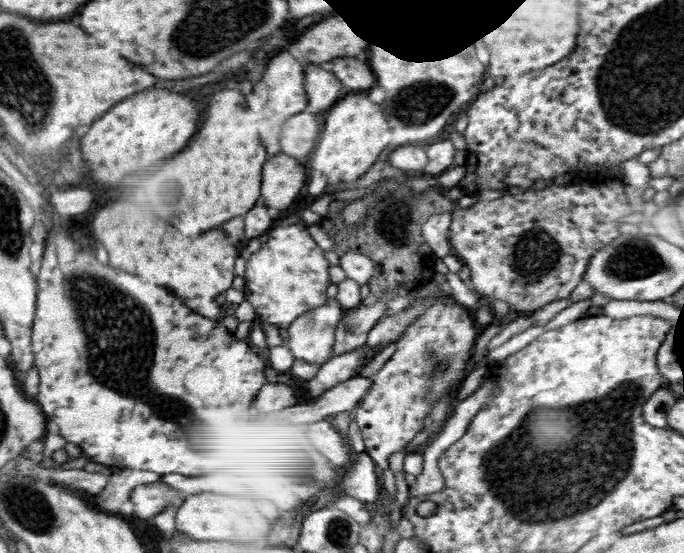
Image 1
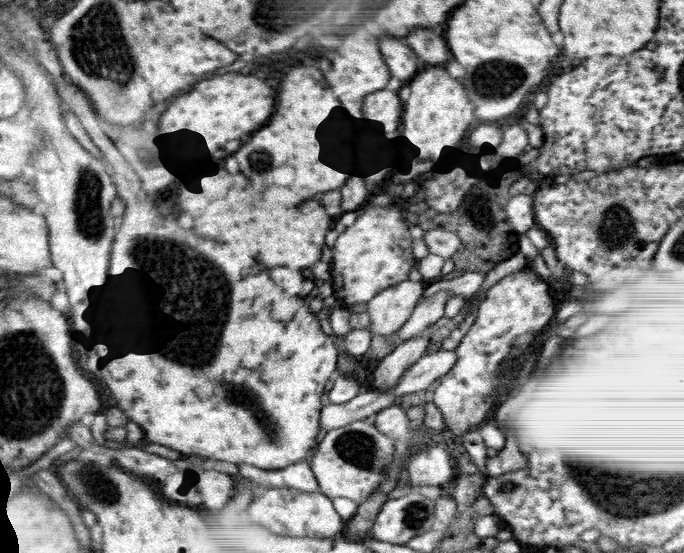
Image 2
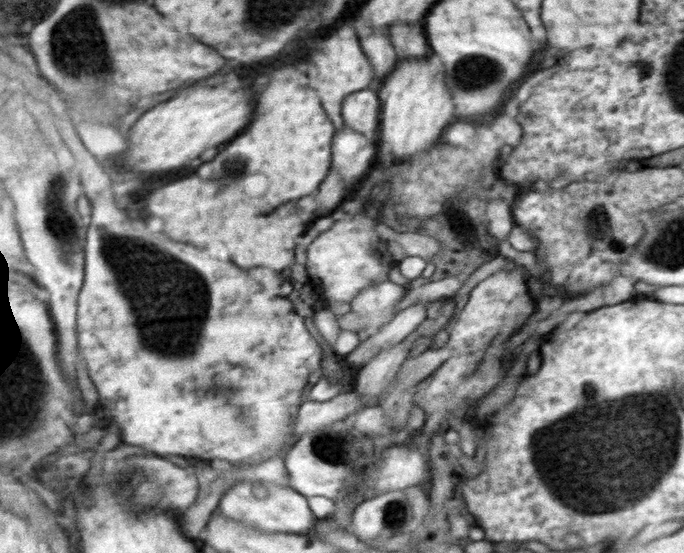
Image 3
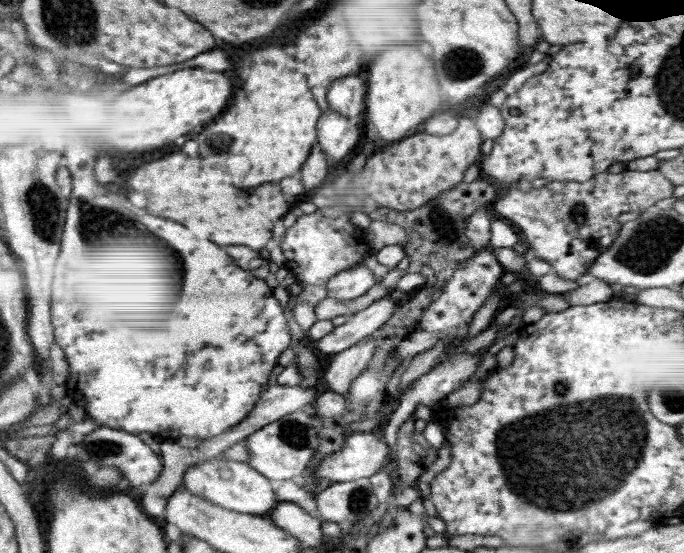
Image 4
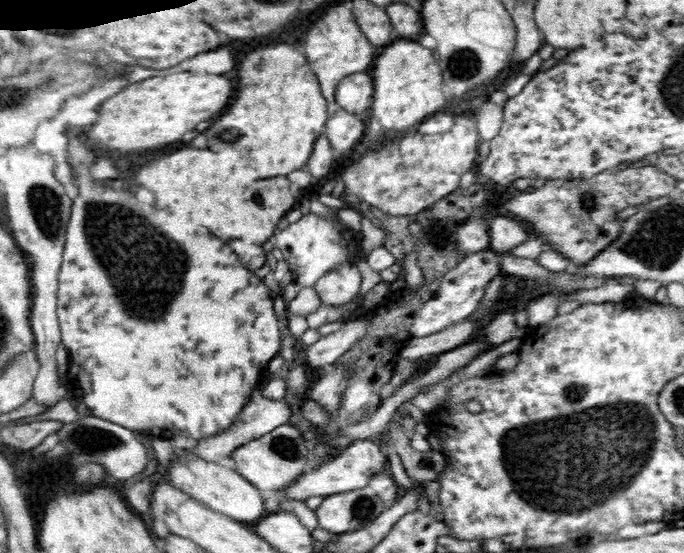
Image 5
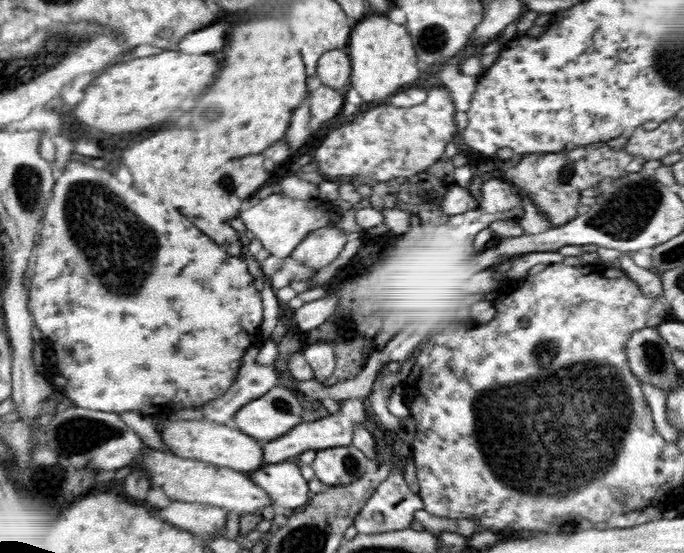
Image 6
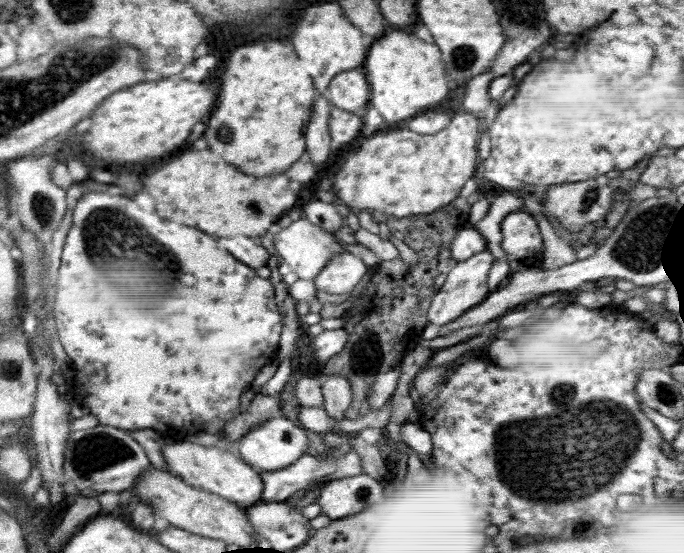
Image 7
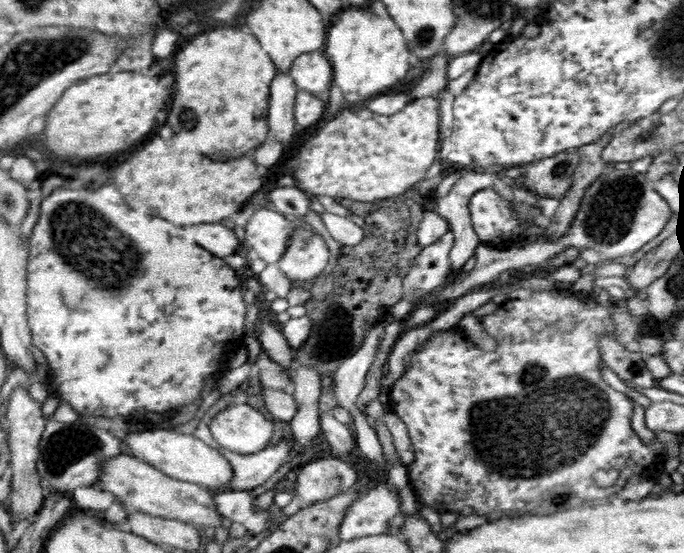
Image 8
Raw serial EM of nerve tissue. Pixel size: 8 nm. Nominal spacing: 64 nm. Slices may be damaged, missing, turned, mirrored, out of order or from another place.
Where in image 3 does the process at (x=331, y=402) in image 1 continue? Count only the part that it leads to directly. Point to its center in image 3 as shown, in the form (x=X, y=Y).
(x=313, y=415)

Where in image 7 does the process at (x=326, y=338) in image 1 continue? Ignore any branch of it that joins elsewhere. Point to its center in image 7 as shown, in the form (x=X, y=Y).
(x=342, y=274)

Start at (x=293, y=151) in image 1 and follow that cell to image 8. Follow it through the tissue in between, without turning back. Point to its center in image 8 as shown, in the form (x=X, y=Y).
(x=312, y=74)

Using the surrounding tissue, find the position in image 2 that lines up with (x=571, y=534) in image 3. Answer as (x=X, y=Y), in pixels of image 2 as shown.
(x=604, y=537)

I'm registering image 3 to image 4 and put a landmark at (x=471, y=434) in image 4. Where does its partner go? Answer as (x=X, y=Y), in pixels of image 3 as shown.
(x=503, y=440)

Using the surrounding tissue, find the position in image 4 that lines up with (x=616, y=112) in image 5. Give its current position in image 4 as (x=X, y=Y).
(x=615, y=109)

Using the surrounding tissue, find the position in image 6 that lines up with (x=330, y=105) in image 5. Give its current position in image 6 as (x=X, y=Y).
(x=311, y=82)

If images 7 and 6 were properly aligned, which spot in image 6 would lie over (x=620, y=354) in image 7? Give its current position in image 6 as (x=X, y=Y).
(x=603, y=312)

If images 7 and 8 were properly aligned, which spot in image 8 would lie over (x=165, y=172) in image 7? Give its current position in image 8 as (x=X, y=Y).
(x=128, y=163)

